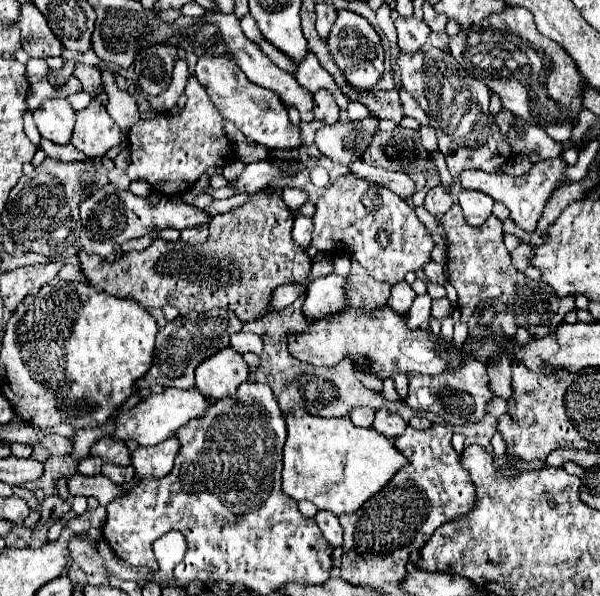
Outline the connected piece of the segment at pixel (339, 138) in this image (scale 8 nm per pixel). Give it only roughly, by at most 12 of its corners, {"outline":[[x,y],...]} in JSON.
{"outline":[[376,117],[324,125],[314,145],[346,165],[362,157]]}

